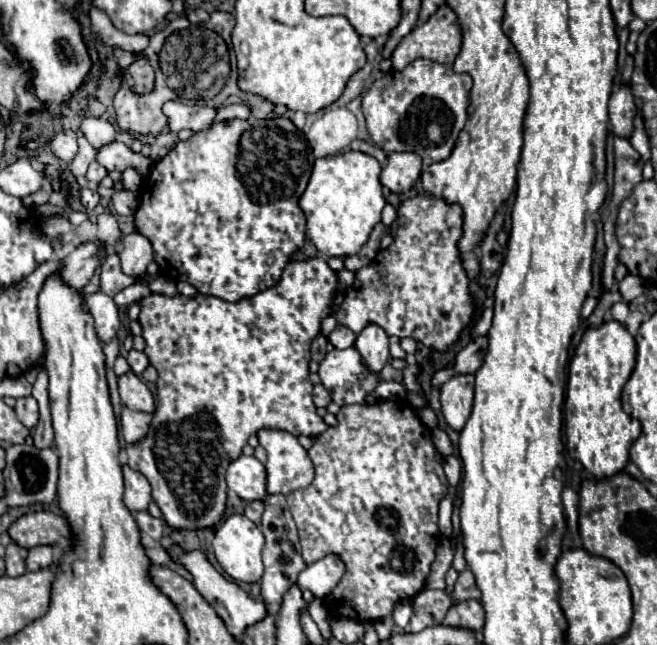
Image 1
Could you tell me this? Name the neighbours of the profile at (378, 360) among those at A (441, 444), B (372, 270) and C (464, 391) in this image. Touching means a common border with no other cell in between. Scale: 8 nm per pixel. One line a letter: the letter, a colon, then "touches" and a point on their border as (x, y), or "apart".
A: apart
B: touches (375, 324)
C: apart

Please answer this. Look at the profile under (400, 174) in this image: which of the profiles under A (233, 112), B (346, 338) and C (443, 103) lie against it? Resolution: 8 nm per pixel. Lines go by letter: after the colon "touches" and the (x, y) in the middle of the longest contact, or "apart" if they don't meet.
A: apart
B: apart
C: touches (408, 151)

